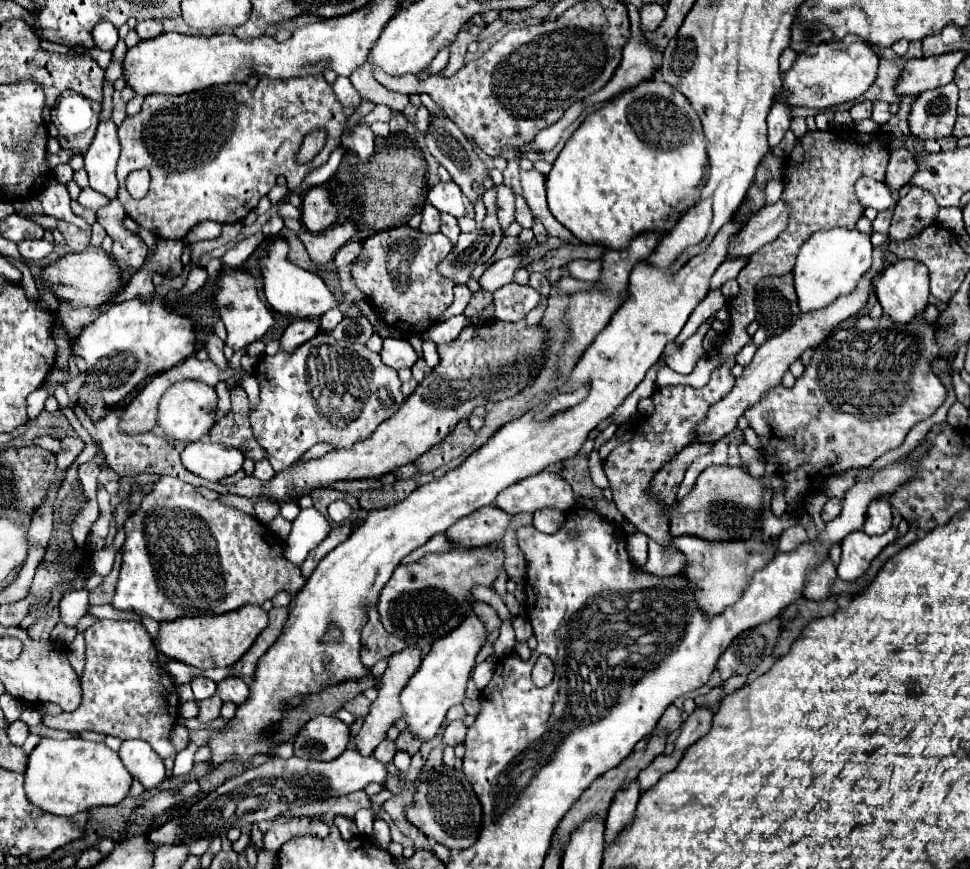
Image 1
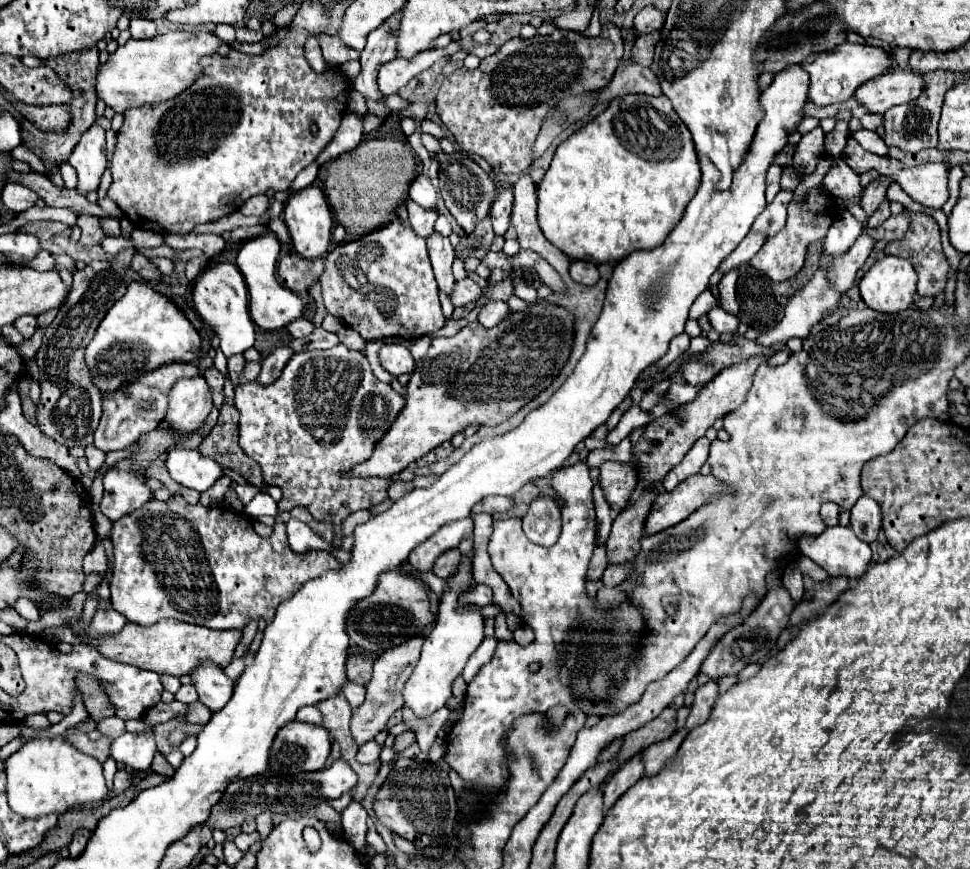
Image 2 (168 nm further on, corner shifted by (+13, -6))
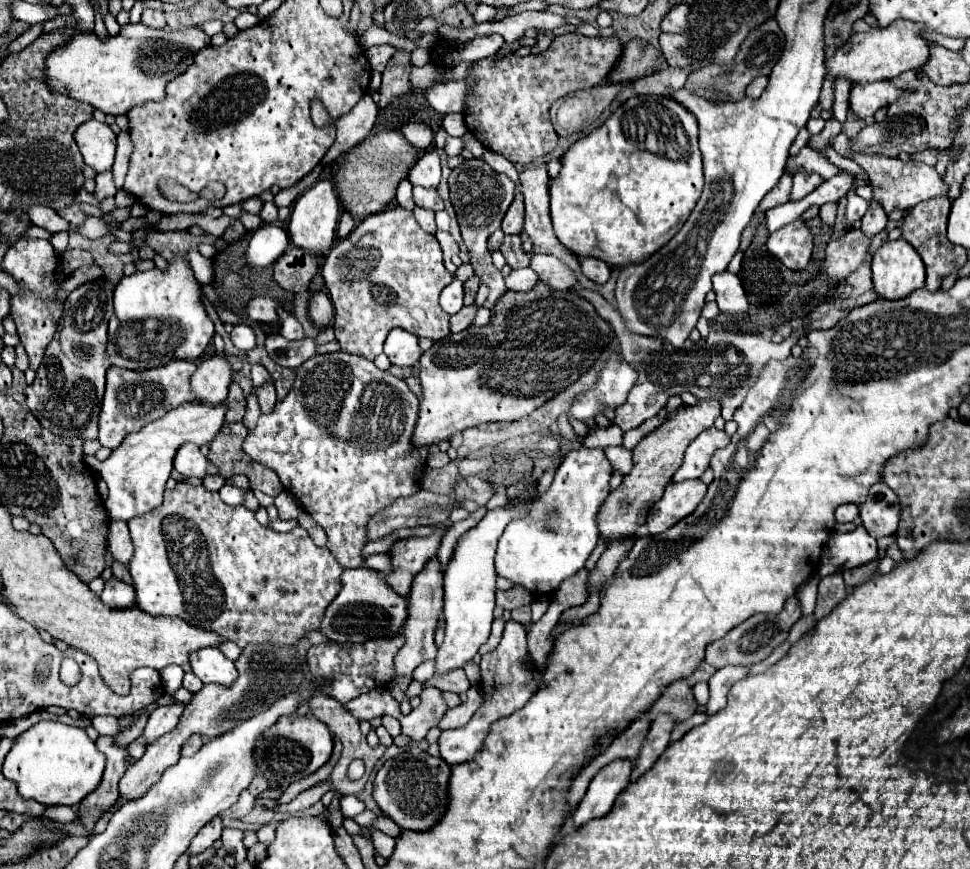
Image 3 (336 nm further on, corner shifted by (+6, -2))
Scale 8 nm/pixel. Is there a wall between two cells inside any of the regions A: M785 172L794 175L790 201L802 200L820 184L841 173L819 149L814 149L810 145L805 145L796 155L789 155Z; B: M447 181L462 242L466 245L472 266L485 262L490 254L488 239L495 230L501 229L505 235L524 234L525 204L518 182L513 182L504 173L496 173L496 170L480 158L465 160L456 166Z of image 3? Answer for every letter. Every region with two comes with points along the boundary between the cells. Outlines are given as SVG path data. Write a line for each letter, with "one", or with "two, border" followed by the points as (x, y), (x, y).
A: two, border (794, 175), (800, 171), (816, 172), (824, 181)
B: two, border (518, 188), (501, 219), (501, 228)

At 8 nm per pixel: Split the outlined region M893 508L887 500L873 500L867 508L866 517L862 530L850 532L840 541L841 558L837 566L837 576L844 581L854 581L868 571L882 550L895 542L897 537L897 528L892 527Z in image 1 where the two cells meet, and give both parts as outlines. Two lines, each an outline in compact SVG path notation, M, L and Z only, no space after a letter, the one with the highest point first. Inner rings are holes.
M873 500L867 508L862 531L869 535L881 535L890 530L892 525L893 508L887 500Z
M897 528L881 535L869 535L862 530L850 532L840 541L841 558L837 566L837 576L844 581L854 581L868 571L882 550L895 542Z

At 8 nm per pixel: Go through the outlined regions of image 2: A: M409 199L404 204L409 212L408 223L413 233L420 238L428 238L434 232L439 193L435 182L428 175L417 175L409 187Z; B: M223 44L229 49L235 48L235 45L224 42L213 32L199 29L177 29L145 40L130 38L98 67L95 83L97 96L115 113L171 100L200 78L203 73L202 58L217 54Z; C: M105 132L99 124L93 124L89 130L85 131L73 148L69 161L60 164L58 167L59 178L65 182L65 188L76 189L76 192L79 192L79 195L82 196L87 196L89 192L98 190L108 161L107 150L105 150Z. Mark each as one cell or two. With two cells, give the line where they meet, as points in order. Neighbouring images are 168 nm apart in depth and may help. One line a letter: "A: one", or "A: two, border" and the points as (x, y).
A: two, border (409, 199), (426, 209), (436, 209)
B: one
C: two, border (68, 162), (75, 170), (77, 176), (76, 188)

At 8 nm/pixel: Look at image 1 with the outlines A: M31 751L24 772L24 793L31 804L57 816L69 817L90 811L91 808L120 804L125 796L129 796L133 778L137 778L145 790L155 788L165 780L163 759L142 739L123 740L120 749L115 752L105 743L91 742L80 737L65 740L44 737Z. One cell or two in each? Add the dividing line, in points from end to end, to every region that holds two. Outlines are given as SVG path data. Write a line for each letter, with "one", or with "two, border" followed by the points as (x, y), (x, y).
A: two, border (117, 751), (121, 763), (133, 777)

